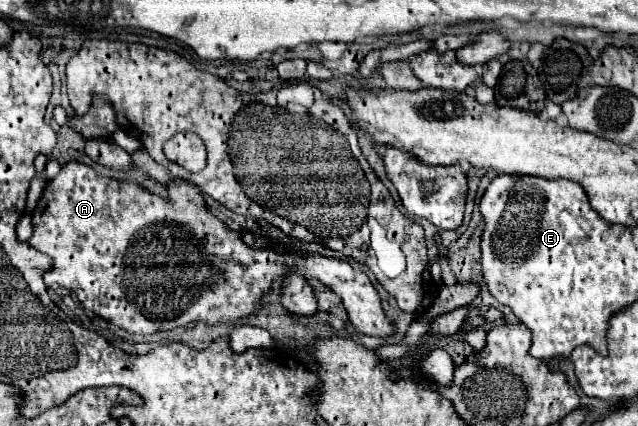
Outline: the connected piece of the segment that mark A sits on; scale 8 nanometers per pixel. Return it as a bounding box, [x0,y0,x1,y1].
[28,161,392,337]

